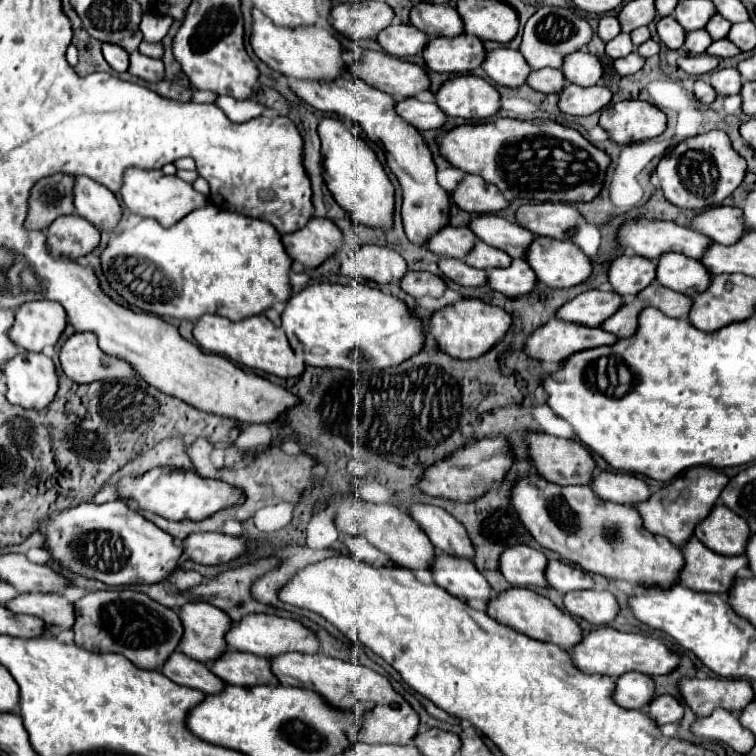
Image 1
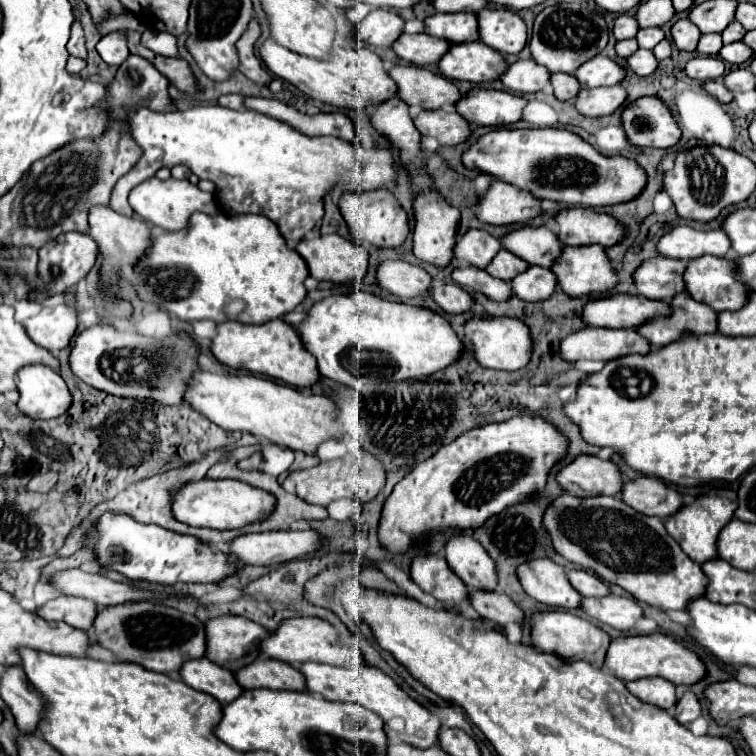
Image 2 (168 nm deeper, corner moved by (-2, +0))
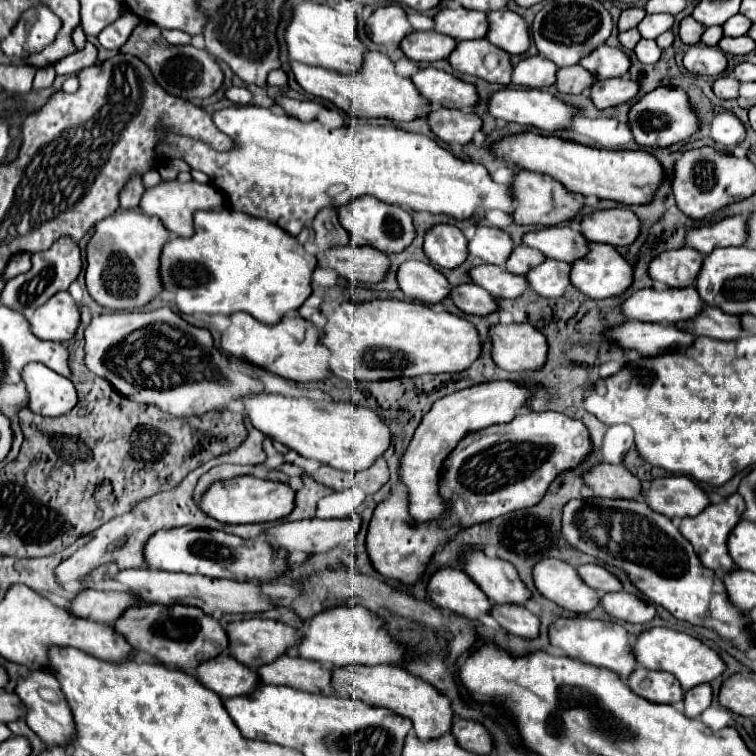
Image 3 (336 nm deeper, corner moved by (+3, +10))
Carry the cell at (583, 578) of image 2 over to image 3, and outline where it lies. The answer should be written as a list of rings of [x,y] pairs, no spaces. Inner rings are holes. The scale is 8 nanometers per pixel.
[[[583,564],[583,566],[577,568],[577,572],[583,578],[583,582],[587,586],[595,588],[597,592],[601,592],[601,596],[609,594],[609,592],[623,590],[621,580],[615,574],[611,574],[607,568],[599,566],[599,564]]]

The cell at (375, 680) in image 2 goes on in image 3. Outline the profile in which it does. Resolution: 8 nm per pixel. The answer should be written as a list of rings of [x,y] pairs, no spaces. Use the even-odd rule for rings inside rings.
[[[401,666],[333,668],[333,680],[335,680],[335,690],[339,692],[339,696],[351,696],[371,706],[383,706],[397,712],[399,716],[407,716],[413,722],[413,730],[421,740],[439,738],[451,730],[453,716],[455,716],[451,708],[451,700],[445,694],[441,694],[435,686],[421,680],[419,676],[413,676]]]

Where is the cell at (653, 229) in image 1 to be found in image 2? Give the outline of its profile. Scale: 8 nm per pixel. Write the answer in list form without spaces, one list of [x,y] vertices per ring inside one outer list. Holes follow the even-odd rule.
[[[676,226],[658,240],[656,250],[666,258],[676,260],[688,260],[704,254],[722,258],[730,252],[730,240],[722,230],[704,232],[690,226]]]

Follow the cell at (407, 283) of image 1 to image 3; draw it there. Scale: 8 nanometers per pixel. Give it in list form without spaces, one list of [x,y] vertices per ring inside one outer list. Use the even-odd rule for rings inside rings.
[[[461,284],[451,292],[455,306],[463,310],[465,314],[475,314],[475,316],[487,316],[493,312],[499,312],[499,302],[483,288],[477,284]]]

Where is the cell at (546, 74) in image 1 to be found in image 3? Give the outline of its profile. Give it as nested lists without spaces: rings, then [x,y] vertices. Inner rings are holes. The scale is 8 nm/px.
[[[577,64],[577,66],[569,66],[569,68],[559,68],[555,88],[563,94],[581,94],[587,88],[591,88],[593,82],[595,82],[593,74]]]

